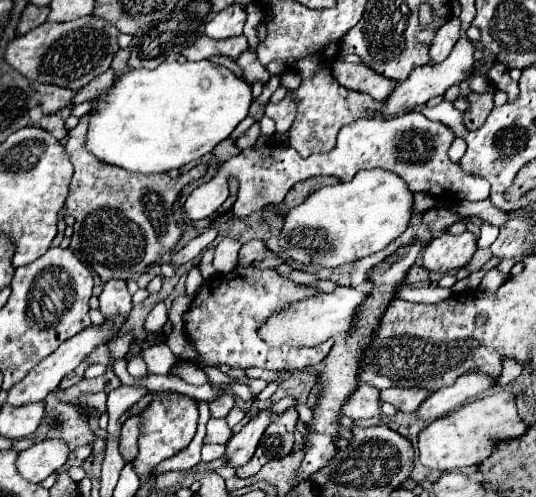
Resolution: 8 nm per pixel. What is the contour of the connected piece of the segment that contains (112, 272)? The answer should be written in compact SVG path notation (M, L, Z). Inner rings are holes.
M89 115L79 119L79 125L67 133L65 143L65 151L75 167L64 209L64 217L72 215L75 218L75 231L69 247L93 267L103 283L109 279L127 281L137 273L143 273L143 269L155 263L161 255L175 249L181 239L181 229L173 219L173 201L187 183L201 179L207 173L207 165L199 163L177 179L171 179L167 173L129 173L93 159L85 149L87 125Z

